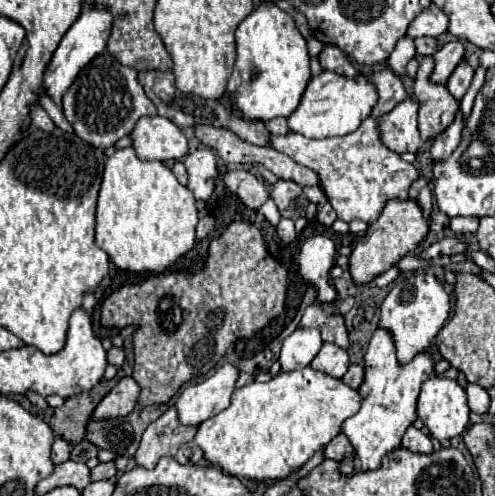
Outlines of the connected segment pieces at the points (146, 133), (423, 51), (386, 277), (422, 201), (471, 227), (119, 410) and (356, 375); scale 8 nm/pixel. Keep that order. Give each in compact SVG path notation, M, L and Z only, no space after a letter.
M141 117L131 131L131 143L141 161L175 161L187 155L187 139L165 117Z
M417 37L415 51L417 51L417 55L433 55L437 51L437 43L433 37Z
M393 266L391 269L375 278L374 282L378 287L383 288L393 282L399 274L400 271L397 269L396 266Z
M425 185L421 191L419 191L419 199L417 199L417 205L421 207L423 215L429 219L431 211L433 211L433 193L431 193L431 187Z
M453 217L449 223L451 231L455 235L465 235L465 233L475 233L479 227L479 219L477 217Z
M123 377L107 397L95 407L91 419L111 419L111 417L125 417L133 411L137 397L139 397L139 385L133 381L133 377Z
M351 365L347 369L347 373L341 377L341 381L347 383L349 387L357 389L361 385L361 381L363 381L363 365Z

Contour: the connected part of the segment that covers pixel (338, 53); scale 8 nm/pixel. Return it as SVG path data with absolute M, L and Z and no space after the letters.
M333 45L323 47L323 51L319 53L319 63L321 63L323 69L335 71L335 73L341 73L341 75L347 75L347 77L355 77L359 73L353 67L353 63L347 59L347 55Z

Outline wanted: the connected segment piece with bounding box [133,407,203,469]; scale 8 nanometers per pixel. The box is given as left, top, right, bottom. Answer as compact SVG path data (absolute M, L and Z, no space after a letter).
M171 407L145 429L133 459L145 469L153 469L165 455L173 457L181 465L201 463L203 451L193 441L195 431L195 427L181 425L177 419L177 411Z

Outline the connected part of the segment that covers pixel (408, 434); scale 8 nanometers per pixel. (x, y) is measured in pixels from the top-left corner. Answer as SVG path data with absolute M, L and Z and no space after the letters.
M413 425L403 435L403 447L409 449L409 451L413 451L413 453L423 453L423 455L433 453L433 441L431 441L431 437L425 435L423 431L415 429Z

